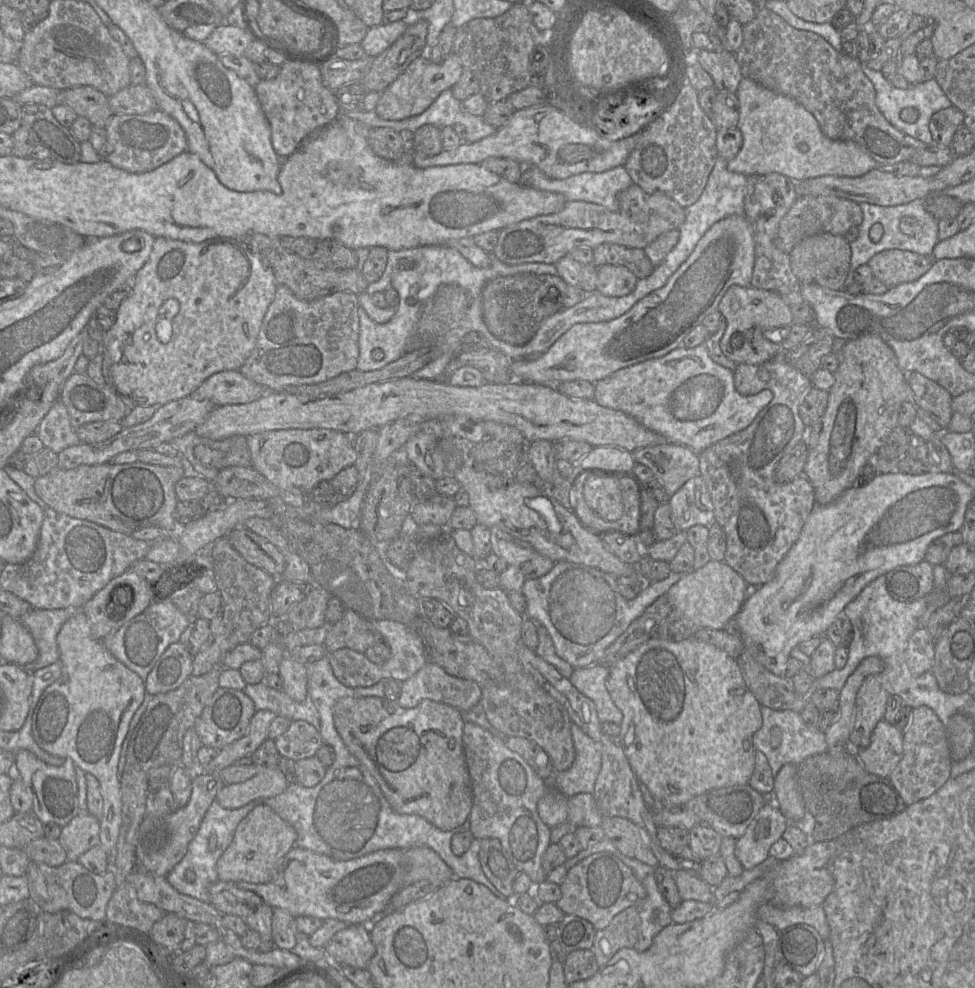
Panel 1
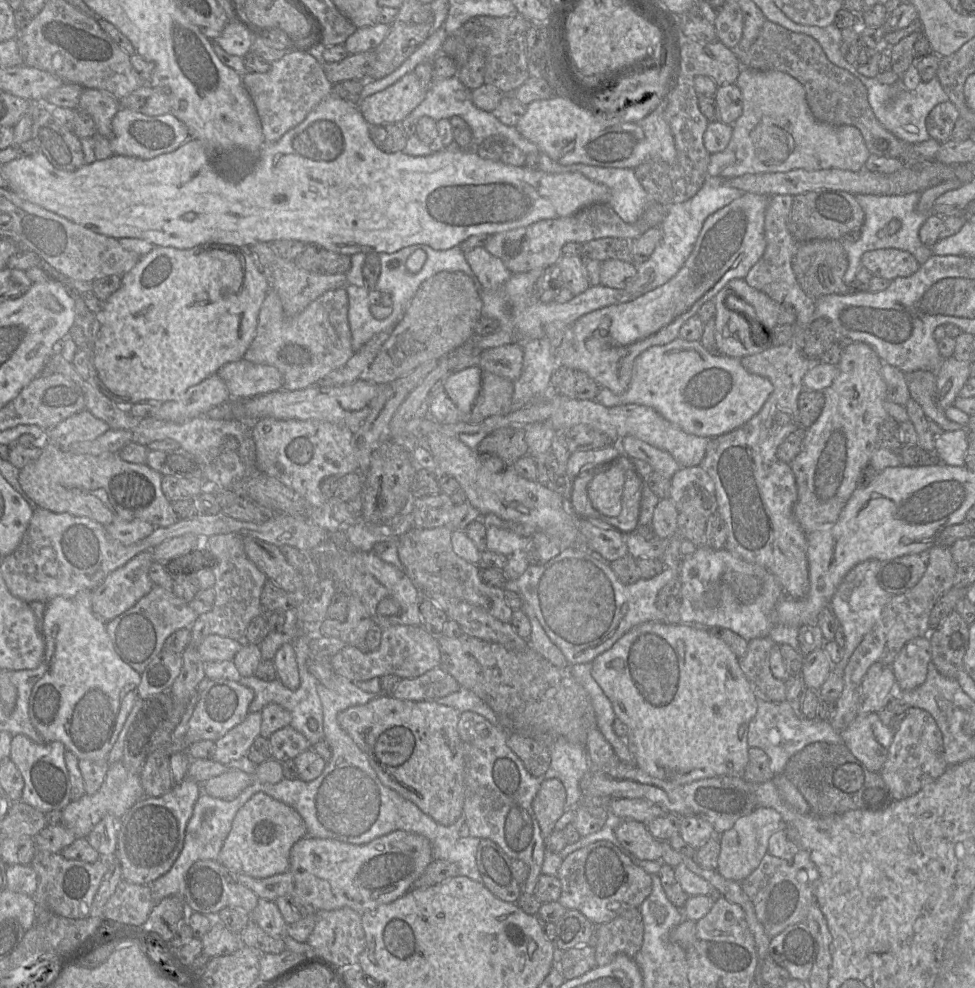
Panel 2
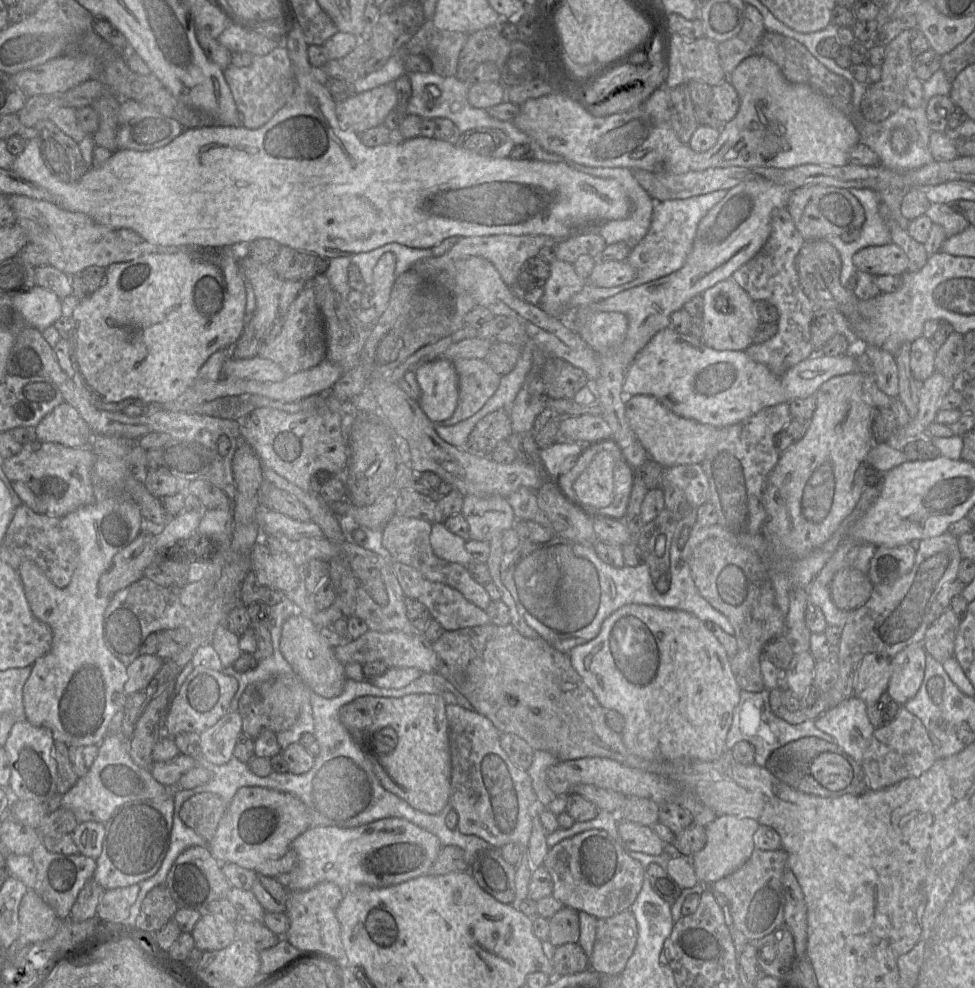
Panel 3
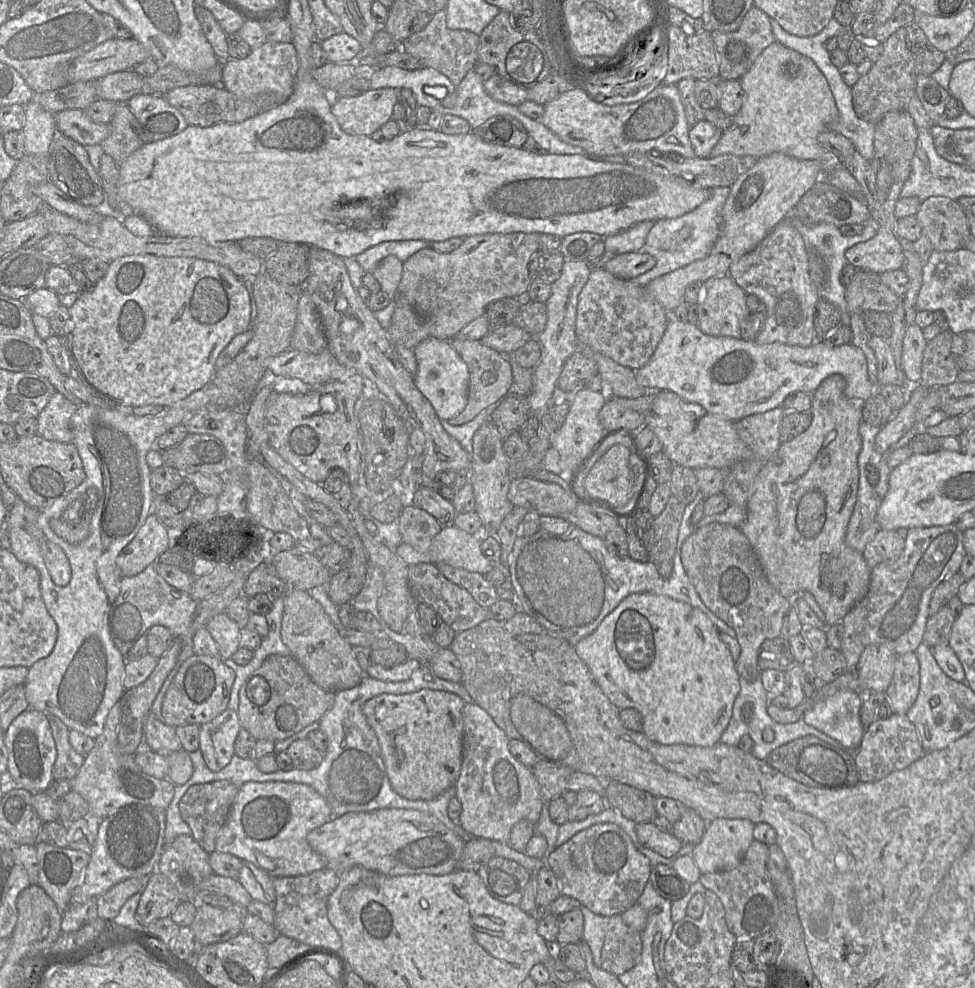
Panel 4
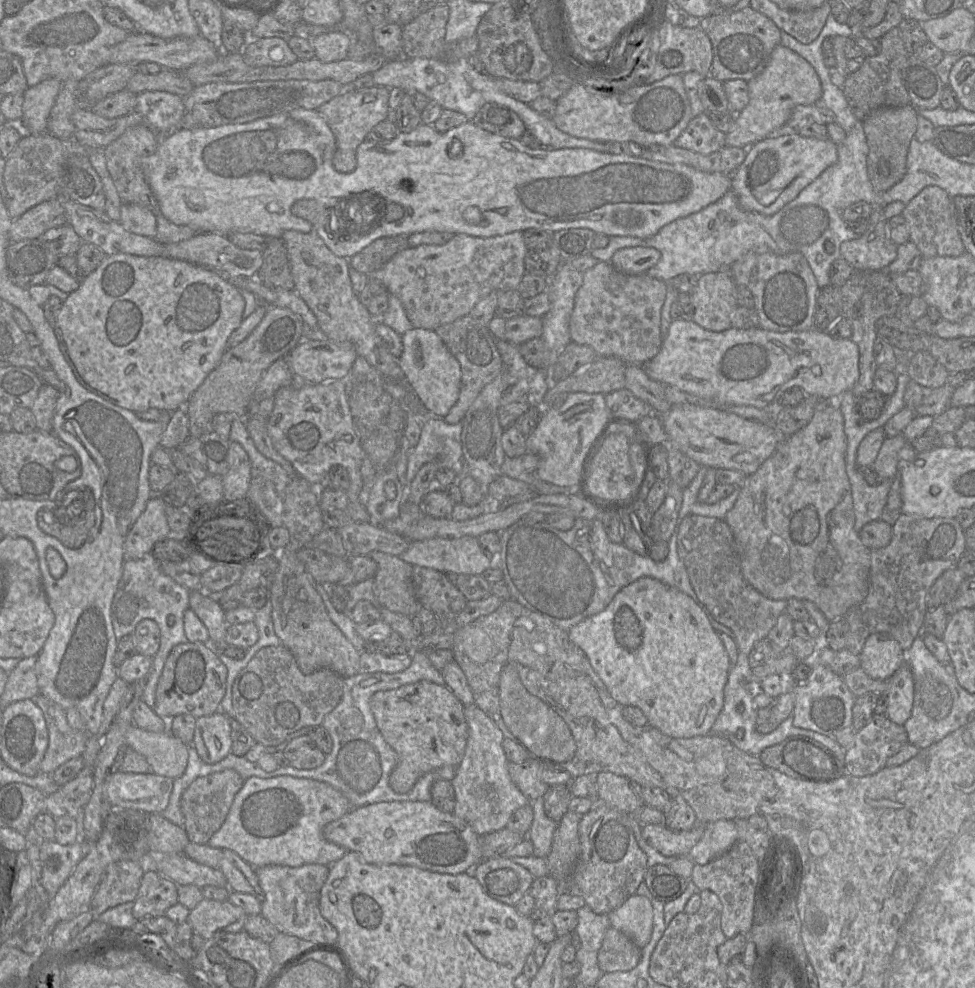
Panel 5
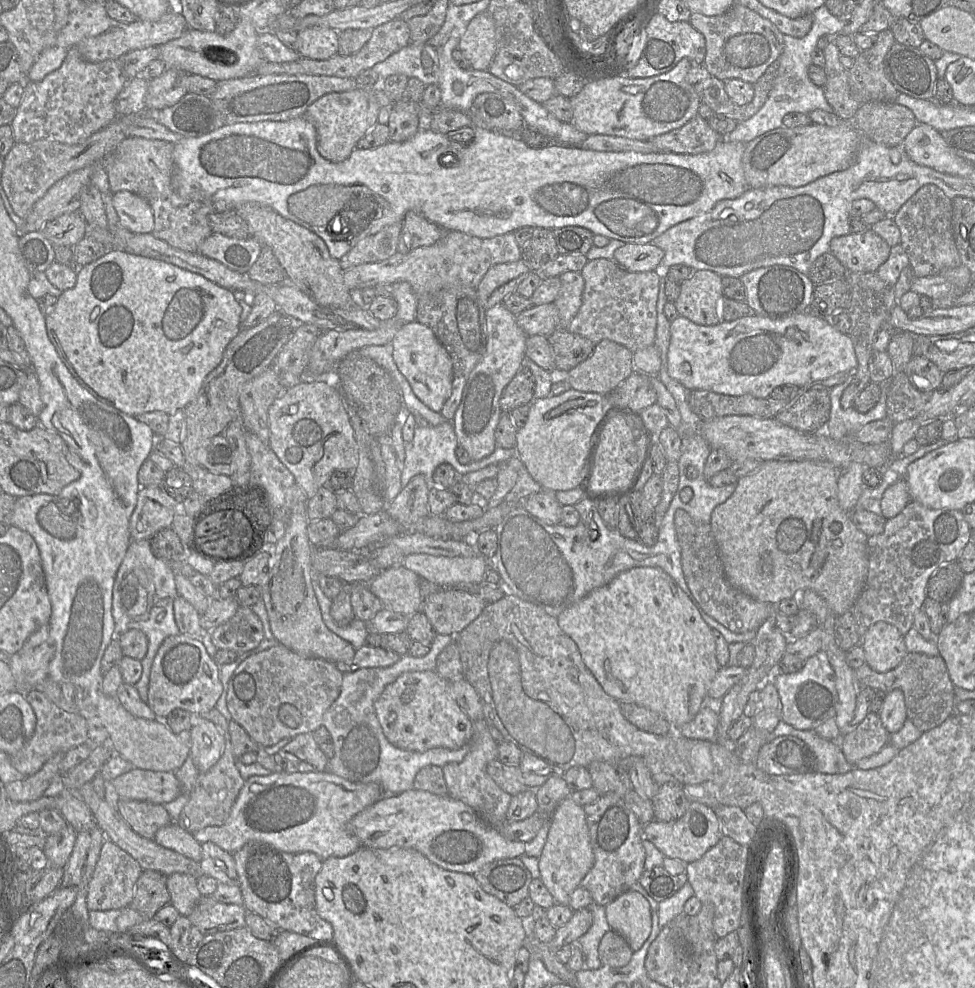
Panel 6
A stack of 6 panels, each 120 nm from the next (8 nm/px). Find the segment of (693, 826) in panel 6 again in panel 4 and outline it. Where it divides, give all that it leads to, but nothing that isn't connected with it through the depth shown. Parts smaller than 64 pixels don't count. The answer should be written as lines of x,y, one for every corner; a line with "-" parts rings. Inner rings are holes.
652,822
638,823
635,826
639,842
659,855
670,858
683,846
673,834
658,829

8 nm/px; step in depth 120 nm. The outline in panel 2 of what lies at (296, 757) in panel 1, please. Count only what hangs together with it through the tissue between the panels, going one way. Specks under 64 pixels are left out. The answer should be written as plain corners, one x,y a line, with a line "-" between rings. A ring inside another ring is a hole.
290,725
274,732
269,741
272,757
278,761
295,759
302,752
312,749
307,738

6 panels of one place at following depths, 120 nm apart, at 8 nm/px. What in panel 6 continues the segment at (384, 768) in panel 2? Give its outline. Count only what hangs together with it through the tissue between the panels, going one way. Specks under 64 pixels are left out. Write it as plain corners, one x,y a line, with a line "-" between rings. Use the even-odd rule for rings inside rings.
435,670
406,672
387,685
374,703
374,708
389,742
414,752
433,748
457,750
469,744
474,722
457,704
450,683

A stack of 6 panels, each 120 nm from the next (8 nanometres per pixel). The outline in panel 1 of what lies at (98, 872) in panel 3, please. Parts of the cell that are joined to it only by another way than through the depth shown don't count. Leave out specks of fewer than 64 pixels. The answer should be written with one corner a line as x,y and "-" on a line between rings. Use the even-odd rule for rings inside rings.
201,774
192,779
192,792
188,803
165,817
146,814
136,841
136,869
154,876
166,876
184,857
188,845
197,834
201,822
217,793
226,783
217,774

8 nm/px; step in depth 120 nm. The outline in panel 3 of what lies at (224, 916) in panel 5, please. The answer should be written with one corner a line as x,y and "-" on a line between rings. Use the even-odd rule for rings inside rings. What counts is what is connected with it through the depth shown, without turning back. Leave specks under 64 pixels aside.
201,913
191,932
196,948
202,951
221,950
235,940
235,922
222,915

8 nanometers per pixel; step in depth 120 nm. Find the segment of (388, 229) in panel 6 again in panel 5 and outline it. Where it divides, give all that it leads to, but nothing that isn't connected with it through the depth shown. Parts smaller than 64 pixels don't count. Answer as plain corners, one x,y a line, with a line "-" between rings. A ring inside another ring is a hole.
383,237
373,241
349,259
349,266
367,275
381,268
399,252
398,237

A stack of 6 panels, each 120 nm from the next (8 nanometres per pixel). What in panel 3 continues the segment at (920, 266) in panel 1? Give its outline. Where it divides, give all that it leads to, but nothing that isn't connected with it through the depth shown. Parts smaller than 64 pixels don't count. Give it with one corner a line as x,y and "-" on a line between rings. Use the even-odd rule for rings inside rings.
893,242
861,248
852,256
852,262
859,271
873,276
902,275
908,268
907,255

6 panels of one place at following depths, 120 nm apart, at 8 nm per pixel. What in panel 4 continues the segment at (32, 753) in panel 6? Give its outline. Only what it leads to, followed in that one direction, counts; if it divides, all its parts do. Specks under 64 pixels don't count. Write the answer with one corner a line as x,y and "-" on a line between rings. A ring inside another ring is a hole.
47,715
57,750
52,774
53,779
73,780
84,763
85,756
79,754
69,740
70,729
60,718

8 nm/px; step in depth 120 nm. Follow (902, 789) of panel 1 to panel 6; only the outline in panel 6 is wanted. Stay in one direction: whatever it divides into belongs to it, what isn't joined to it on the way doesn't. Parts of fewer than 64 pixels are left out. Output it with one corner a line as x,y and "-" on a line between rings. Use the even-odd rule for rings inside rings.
870,712
854,729
842,735
839,745
846,760
856,767
859,760
876,754
889,744
889,738
890,733
883,726
878,714

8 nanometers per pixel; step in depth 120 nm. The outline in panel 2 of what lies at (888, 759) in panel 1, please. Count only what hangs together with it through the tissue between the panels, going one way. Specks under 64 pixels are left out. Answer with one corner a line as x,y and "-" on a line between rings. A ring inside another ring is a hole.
877,713
858,714
839,734
857,760
879,773
893,740
893,727
884,725

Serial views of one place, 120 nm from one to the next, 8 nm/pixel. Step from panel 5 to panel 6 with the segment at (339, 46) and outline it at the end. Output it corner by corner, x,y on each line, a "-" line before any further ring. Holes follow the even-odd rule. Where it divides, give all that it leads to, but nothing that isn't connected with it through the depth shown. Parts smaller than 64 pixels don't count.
312,27
297,32
298,54
301,57
326,60
338,54
338,31

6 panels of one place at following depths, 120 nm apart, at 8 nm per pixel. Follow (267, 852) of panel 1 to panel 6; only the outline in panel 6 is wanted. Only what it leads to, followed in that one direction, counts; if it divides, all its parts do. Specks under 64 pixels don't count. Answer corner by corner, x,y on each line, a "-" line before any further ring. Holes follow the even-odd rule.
327,771
254,775
245,781
226,823
203,828
193,835
199,843
213,842
229,853
250,841
258,841
286,853
313,852
322,860
346,857
362,846
347,830
348,823
383,794
377,783
351,782

